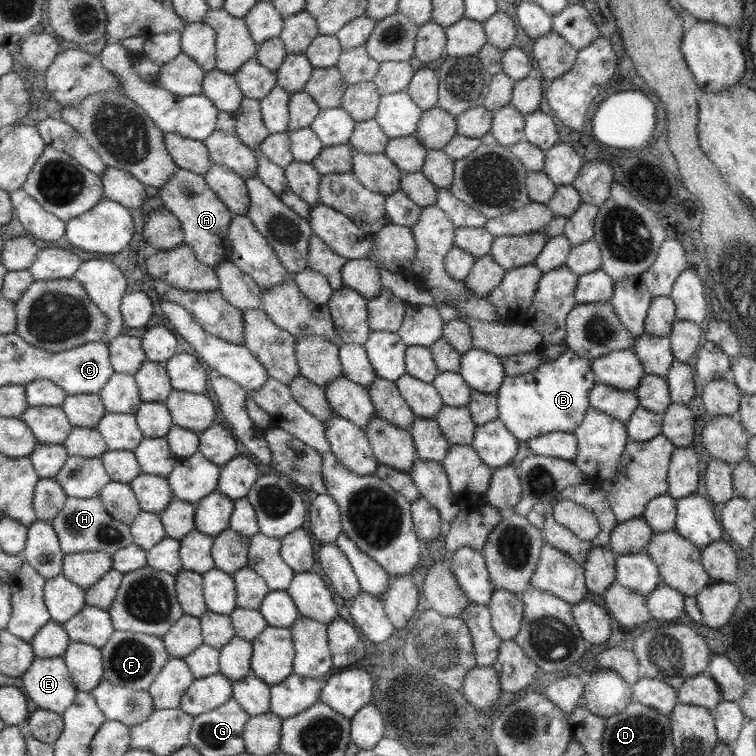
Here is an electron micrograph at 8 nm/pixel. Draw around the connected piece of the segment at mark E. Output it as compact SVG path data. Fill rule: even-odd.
M64 656L36 657L21 678L23 689L37 708L61 715L74 704L80 691Z

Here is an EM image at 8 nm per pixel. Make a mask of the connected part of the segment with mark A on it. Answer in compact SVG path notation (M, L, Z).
M180 168L174 177L159 190L163 205L181 222L186 243L195 251L201 262L216 270L231 256L230 224L234 214L230 207L210 187L204 175Z

